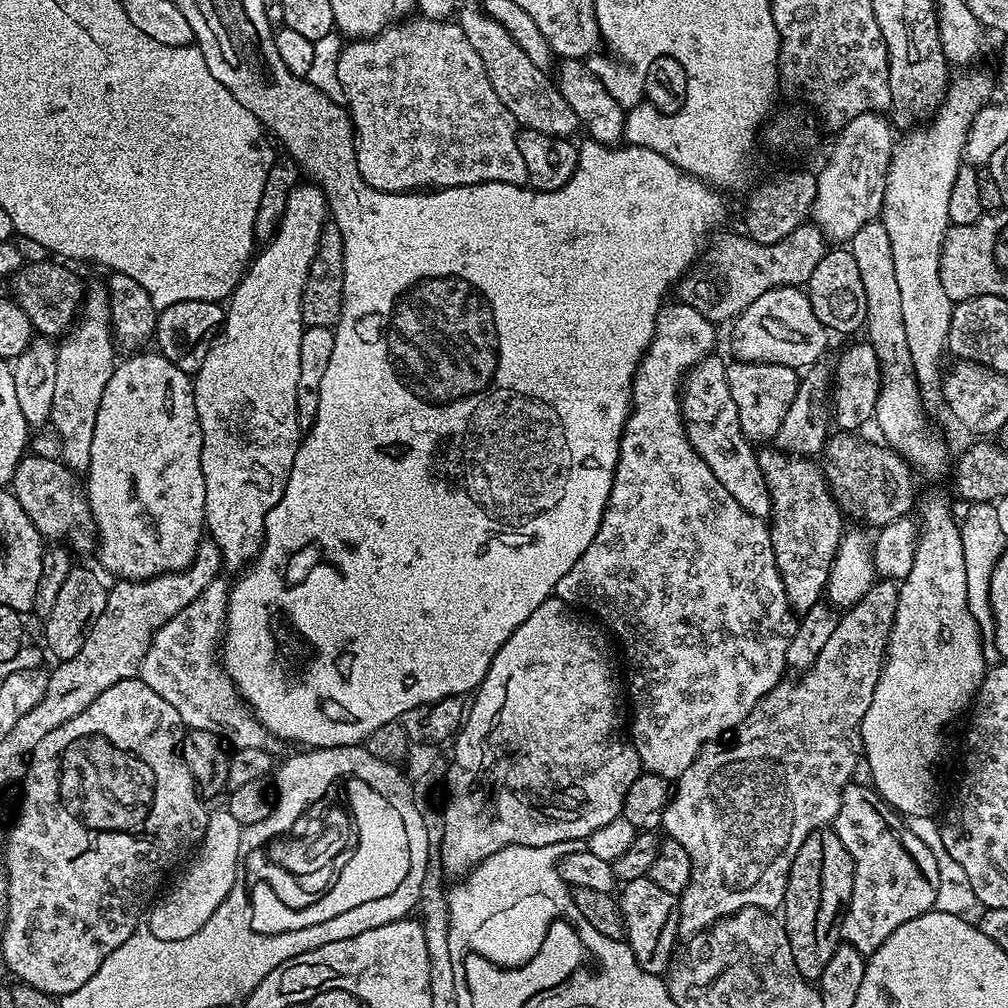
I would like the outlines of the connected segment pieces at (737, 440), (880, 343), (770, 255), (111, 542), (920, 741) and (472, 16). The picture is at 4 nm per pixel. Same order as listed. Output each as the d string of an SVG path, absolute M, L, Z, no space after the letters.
M709 354L693 368L687 369L679 398L680 415L684 417L684 434L692 449L702 458L702 462L706 462L706 466L710 466L710 470L714 470L714 478L718 478L718 482L730 490L740 506L760 520L767 521L772 515L768 487L758 466L757 449L740 425L738 406L730 394L725 361L720 361L716 354Z
M874 219L864 224L852 236L850 250L854 254L854 262L858 262L858 274L862 274L862 286L866 289L866 342L874 346L874 354L880 363L880 389L874 424L880 427L884 435L883 443L908 461L913 469L940 468L948 460L948 448L934 433L928 432L928 416L924 413L926 405L910 362L910 346L906 346L906 326L902 323L902 290L898 290L898 277L894 275L894 250L890 250L890 236L886 234L884 223Z
M811 222L800 224L786 238L769 244L754 242L747 234L739 235L728 232L712 245L709 243L674 288L680 295L679 303L694 306L698 314L713 322L738 317L760 294L774 287L807 285L814 266L818 266L826 251L824 235Z
M155 351L147 352L124 358L128 360L121 359L112 371L110 382L106 382L106 390L98 406L98 418L94 422L94 442L90 442L90 466L86 473L88 505L96 523L100 564L112 575L112 578L122 580L149 580L151 576L160 576L163 572L179 572L180 569L188 567L196 557L196 548L202 542L202 529L205 527L206 482L202 478L202 430L192 393L194 384L189 373L178 370L174 362L170 362Z
M928 496L920 504L913 565L896 593L896 612L874 698L858 729L859 743L864 743L862 756L870 766L871 787L889 809L905 817L932 816L937 811L932 804L932 769L938 729L984 680L984 641L965 598L965 584L957 517L952 517L946 497Z
M461 3L458 8L458 23L462 34L466 34L466 42L470 42L478 58L482 58L482 66L486 66L486 74L494 86L494 94L498 94L506 110L514 114L520 128L538 130L551 136L575 137L576 128L581 127L581 122L574 110L566 102L566 98L562 98L555 83L549 77L548 80L544 77L545 69L530 62L526 50L522 50L522 46L518 46L514 38L510 38L506 26L486 15L479 3Z

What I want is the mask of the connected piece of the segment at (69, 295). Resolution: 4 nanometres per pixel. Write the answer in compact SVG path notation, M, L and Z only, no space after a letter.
M51 259L25 263L10 280L12 298L31 319L33 329L44 338L63 337L72 327L86 291L85 285L80 285L79 278L70 269L54 263Z

